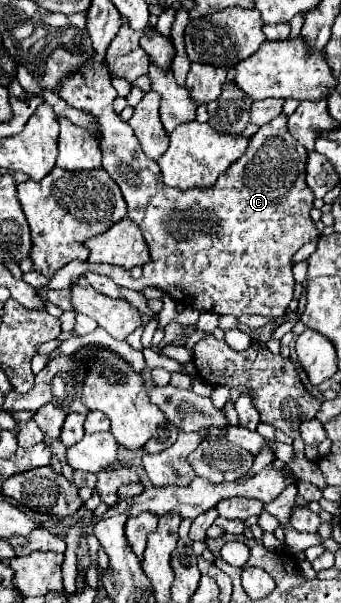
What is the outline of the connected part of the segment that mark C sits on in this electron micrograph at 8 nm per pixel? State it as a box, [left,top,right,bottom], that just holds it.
[38,62,320,318]

